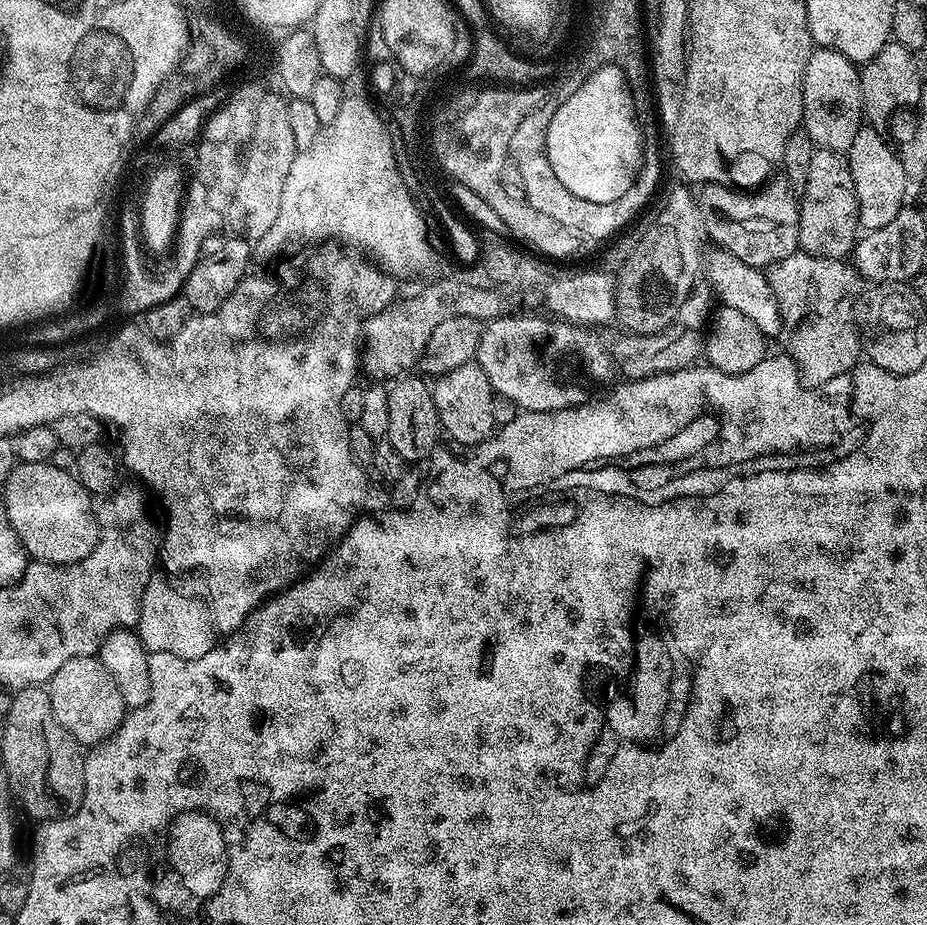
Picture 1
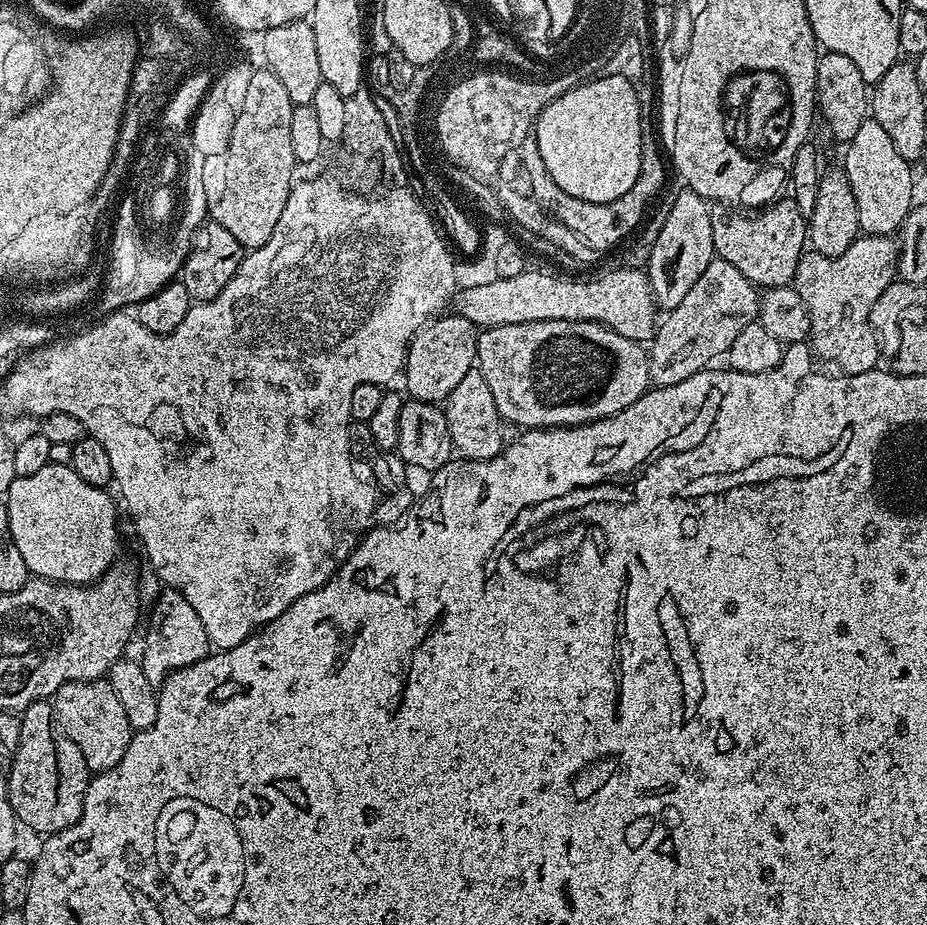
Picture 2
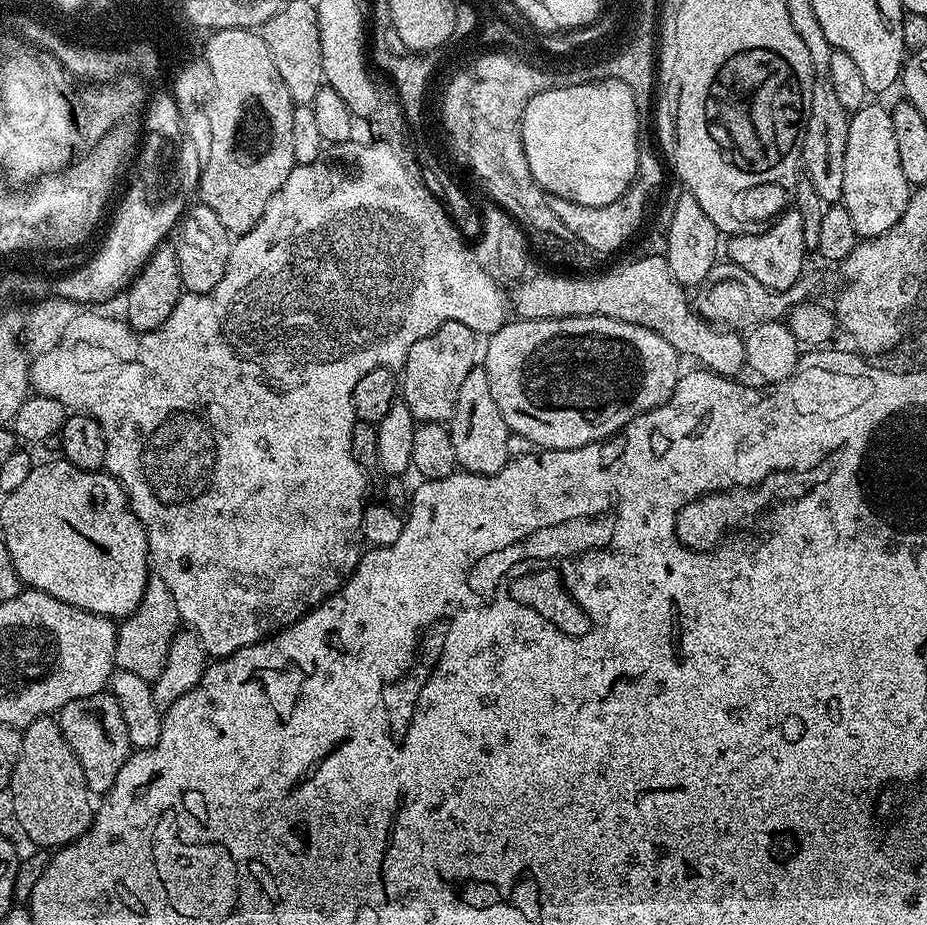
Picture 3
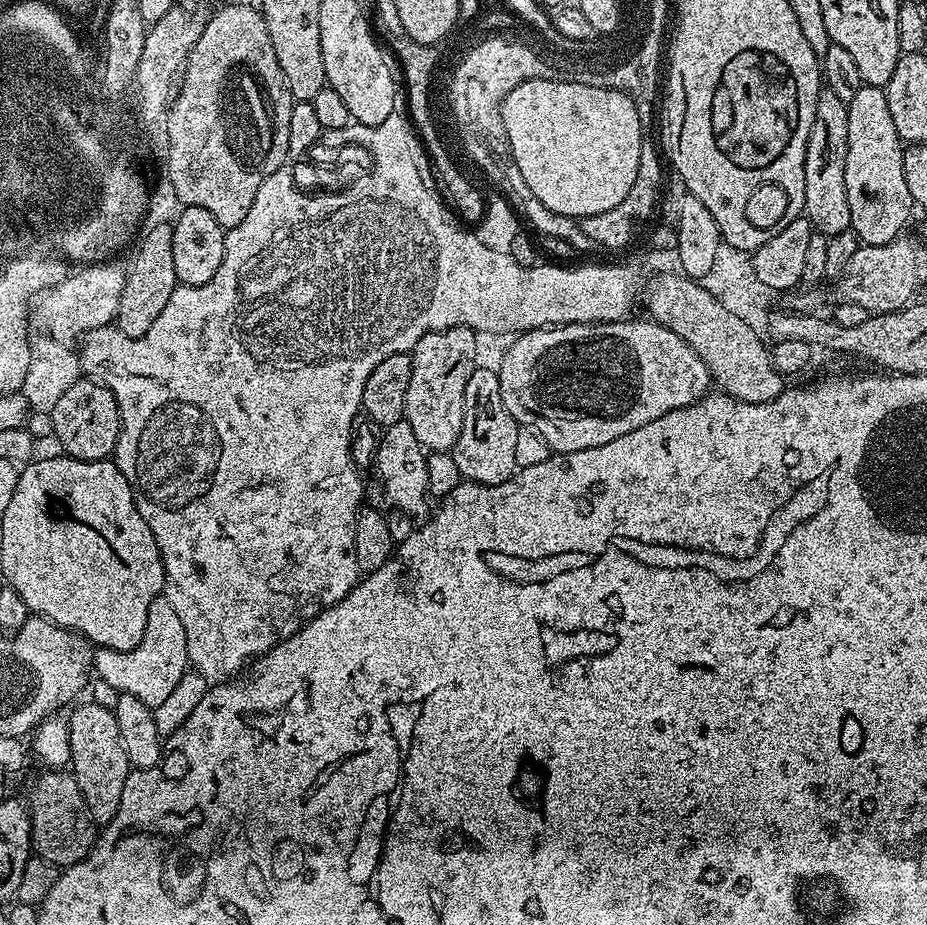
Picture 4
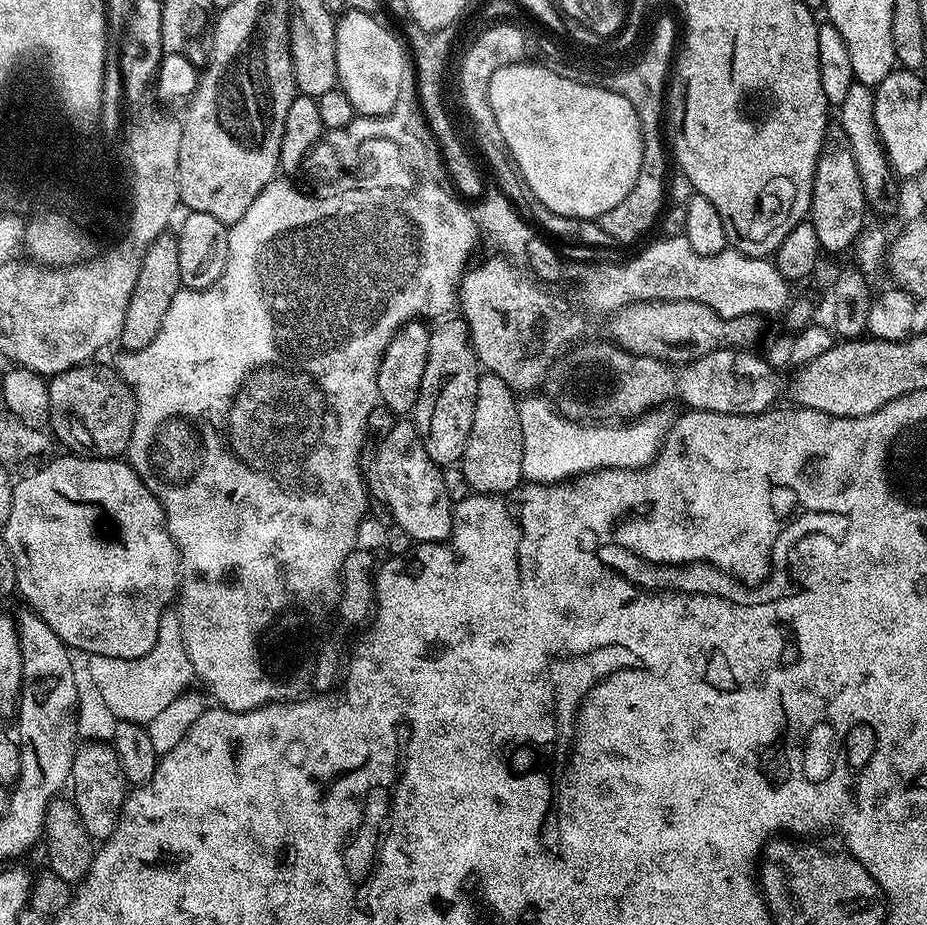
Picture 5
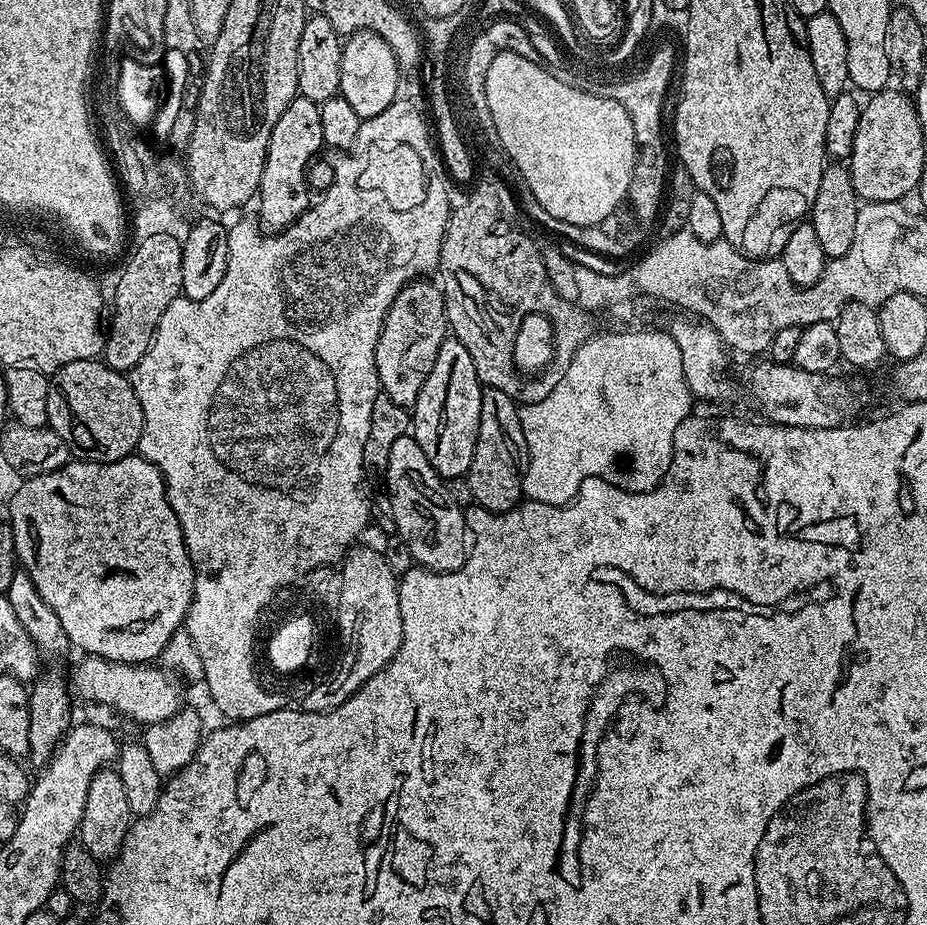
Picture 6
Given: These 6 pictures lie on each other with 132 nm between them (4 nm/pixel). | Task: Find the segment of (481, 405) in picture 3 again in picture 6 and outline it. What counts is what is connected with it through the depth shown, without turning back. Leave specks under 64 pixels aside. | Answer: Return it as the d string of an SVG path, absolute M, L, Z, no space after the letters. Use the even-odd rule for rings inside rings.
M485 387L482 394L480 425L472 466L466 479L473 501L486 512L508 512L522 500L522 473L526 467L526 449L520 408L502 390Z

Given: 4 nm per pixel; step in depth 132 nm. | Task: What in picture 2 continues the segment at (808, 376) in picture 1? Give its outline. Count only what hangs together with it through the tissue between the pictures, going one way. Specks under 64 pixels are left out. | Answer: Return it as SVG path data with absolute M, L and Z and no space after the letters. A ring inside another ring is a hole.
M892 236L856 237L846 254L823 256L805 251L796 264L794 287L810 314L810 348L824 360L837 364L846 376L871 372L882 353L868 323L868 315L886 286L898 276L898 244Z

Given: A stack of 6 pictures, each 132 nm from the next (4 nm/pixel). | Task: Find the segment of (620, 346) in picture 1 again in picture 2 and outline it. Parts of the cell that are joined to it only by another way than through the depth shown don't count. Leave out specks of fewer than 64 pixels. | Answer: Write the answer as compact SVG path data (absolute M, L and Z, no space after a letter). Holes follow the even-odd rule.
M713 258L706 266L706 270L702 270L698 282L694 282L694 286L690 286L690 294L686 294L686 298L682 298L682 302L678 302L678 306L670 309L665 315L668 316L665 320L663 317L659 321L654 339L646 348L649 381L658 388L674 386L674 382L682 382L684 379L690 378L690 374L703 372L713 362L719 361L716 359L719 356L721 359L728 353L734 338L738 338L738 334L742 334L742 330L746 330L748 324L757 323L760 314L760 297L761 293L755 284L748 281L746 274L741 274L735 266L730 266L730 262Z

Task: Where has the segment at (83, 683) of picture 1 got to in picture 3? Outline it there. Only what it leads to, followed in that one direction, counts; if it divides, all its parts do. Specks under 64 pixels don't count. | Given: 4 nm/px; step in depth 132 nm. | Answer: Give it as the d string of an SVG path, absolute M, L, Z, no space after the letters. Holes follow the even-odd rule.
M105 690L78 698L70 702L58 713L60 729L78 762L82 762L82 774L86 774L86 786L89 793L107 794L114 786L114 778L118 778L118 770L128 761L133 751L130 738L126 734L126 722L122 718L120 703Z

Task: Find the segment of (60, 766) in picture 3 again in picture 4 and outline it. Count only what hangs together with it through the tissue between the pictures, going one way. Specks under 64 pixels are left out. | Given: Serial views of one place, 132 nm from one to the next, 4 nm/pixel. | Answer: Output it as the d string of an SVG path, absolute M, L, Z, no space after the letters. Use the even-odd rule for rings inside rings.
M44 770L28 792L26 807L32 820L32 846L35 855L57 866L77 864L85 860L98 835L97 825L92 823L78 790L78 782L64 770Z

